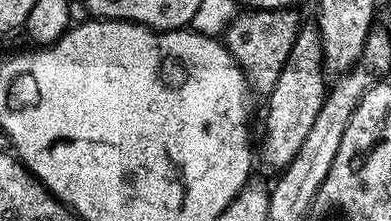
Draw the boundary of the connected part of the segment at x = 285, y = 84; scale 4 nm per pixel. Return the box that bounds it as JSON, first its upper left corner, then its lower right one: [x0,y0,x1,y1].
[258,25,326,172]

